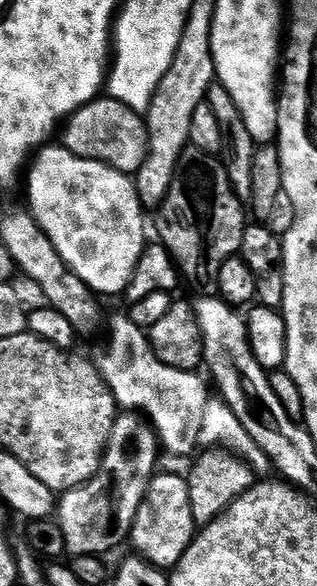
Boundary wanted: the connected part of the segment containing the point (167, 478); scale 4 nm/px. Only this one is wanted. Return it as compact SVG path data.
M183 474L153 475L146 489L146 497L138 509L138 517L134 517L130 543L131 546L136 546L135 554L148 563L153 563L155 567L171 569L178 565L182 553L186 553L197 534L198 525L190 509L187 478Z

